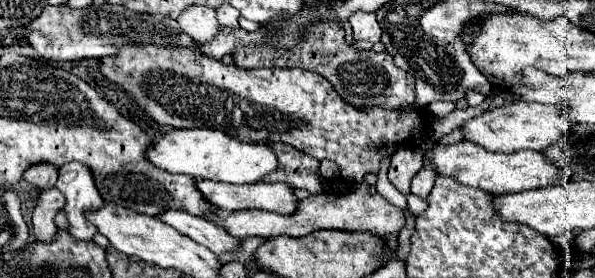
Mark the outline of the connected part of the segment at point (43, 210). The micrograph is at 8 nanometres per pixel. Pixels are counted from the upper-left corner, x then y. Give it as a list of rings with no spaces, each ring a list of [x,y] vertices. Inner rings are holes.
[[[57,188],[45,190],[39,196],[39,204],[35,206],[33,212],[33,234],[37,242],[49,244],[57,236],[57,226],[55,226],[55,216],[63,208],[65,198]]]

